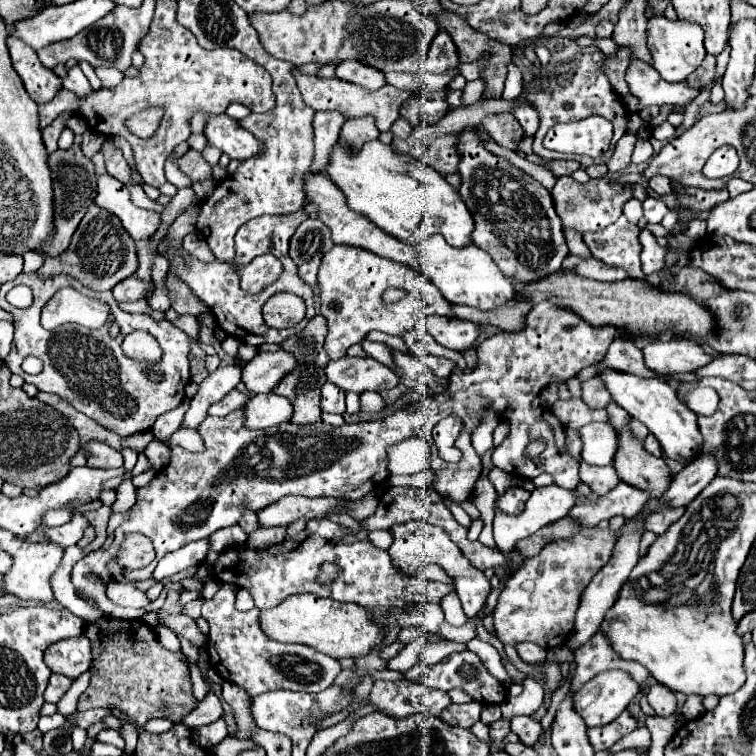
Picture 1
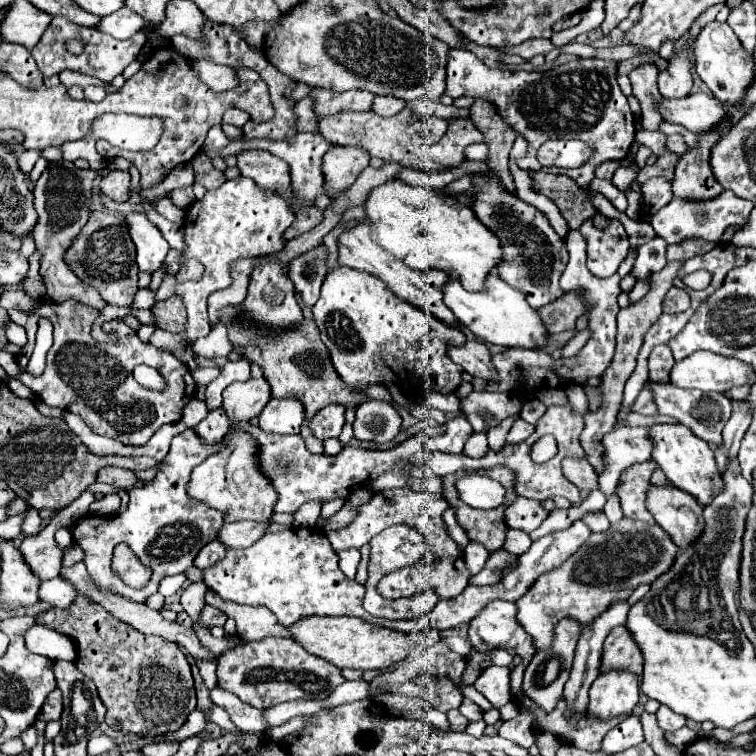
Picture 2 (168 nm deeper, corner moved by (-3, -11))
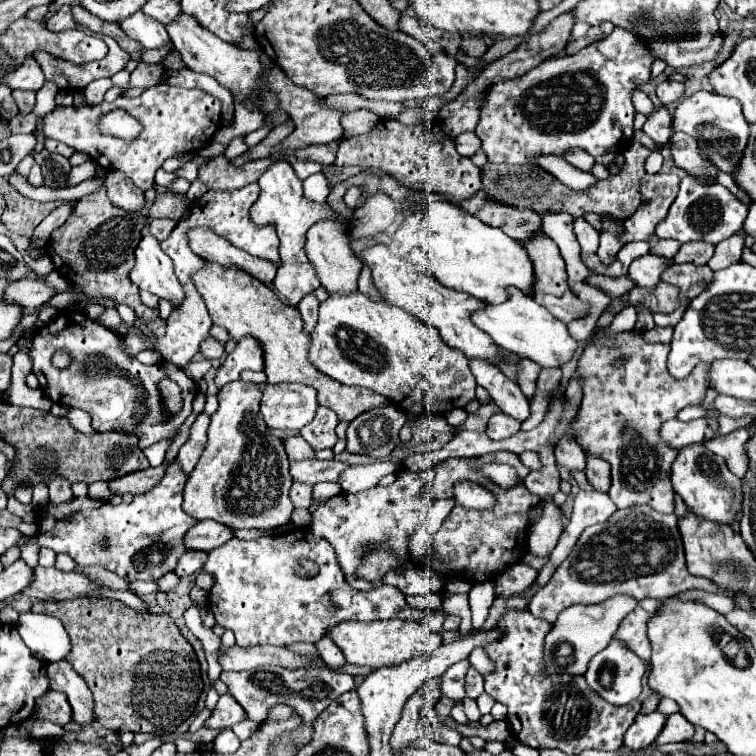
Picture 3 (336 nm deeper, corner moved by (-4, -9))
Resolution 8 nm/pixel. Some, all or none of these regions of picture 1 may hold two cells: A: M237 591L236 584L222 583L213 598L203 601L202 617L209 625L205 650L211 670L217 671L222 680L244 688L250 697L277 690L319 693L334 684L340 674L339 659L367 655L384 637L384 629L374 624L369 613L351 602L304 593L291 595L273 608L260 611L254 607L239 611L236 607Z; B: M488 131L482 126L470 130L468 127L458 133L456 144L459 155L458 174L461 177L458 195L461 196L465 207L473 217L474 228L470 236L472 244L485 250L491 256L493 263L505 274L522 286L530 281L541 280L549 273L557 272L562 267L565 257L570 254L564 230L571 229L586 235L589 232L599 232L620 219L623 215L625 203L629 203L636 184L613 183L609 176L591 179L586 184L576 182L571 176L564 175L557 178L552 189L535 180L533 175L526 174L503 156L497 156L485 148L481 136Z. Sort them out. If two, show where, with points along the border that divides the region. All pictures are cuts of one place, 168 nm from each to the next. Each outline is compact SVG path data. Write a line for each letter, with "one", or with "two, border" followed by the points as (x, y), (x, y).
A: two, border (260, 611), (260, 629), (271, 638), (283, 642), (303, 643), (337, 661)
B: two, border (550, 189), (549, 192), (555, 213), (564, 229)

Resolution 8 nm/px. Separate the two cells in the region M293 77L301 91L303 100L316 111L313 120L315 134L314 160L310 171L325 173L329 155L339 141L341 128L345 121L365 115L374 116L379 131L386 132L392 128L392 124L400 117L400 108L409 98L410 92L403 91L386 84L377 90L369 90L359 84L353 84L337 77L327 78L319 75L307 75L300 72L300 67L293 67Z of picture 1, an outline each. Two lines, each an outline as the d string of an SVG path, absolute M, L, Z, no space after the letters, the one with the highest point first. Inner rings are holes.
M293 67L293 77L301 91L303 100L315 111L338 110L348 119L365 115L374 116L379 131L386 132L392 128L392 124L400 117L400 108L409 98L410 92L403 91L386 84L377 90L369 90L359 84L353 84L337 77L327 78L319 75L307 75L300 72L300 67Z
M338 110L316 111L313 120L314 160L310 171L325 173L333 145L339 141L341 128L347 119L347 116Z

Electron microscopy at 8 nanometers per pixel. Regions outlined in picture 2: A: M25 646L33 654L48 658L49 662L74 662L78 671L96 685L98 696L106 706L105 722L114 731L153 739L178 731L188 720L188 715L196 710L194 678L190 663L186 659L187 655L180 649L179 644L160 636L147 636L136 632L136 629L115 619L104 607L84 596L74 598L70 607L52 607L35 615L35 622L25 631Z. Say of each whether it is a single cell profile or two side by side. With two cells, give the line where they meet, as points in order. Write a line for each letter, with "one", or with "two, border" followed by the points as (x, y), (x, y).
A: two, border (35, 622), (50, 626), (66, 634), (73, 641), (76, 656), (72, 661)

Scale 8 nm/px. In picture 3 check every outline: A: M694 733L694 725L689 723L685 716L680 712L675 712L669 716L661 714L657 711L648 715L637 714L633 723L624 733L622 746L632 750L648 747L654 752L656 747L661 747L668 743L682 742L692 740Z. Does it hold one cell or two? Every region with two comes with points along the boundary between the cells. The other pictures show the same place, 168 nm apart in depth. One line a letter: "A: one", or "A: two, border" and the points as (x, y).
A: two, border (667, 716), (663, 727), (647, 745)

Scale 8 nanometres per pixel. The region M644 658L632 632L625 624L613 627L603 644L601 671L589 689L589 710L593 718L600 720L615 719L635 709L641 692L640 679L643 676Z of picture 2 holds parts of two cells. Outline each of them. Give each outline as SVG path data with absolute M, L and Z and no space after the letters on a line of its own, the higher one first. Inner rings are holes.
M625 624L613 627L603 644L601 670L631 671L642 678L644 658Z
M601 670L589 689L589 710L593 718L615 719L635 709L641 692L641 677L631 671Z

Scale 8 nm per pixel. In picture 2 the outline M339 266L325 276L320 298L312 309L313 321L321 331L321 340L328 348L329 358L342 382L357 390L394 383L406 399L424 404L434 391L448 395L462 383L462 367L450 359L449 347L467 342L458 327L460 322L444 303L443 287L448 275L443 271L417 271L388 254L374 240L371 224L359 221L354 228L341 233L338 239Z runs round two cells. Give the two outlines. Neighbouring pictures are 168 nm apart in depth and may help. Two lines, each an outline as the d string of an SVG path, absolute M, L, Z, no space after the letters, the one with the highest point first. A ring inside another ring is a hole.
M359 221L354 228L341 233L338 239L339 266L350 267L353 270L362 271L364 274L374 275L380 279L384 286L389 289L398 300L410 303L410 305L420 308L425 314L438 319L449 327L458 328L460 322L456 316L444 303L443 287L446 286L448 275L443 271L417 271L411 267L404 266L404 263L388 254L377 241L374 240L371 224Z
M336 267L322 282L312 315L336 373L352 388L366 391L368 387L394 383L406 399L424 404L430 393L454 393L463 381L462 367L448 355L449 347L467 342L463 331L398 300L374 275Z

